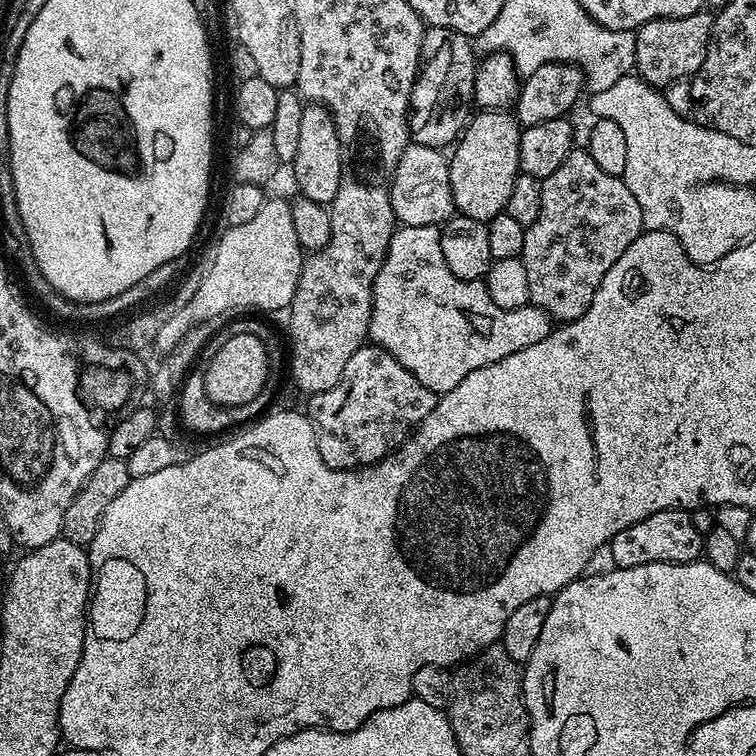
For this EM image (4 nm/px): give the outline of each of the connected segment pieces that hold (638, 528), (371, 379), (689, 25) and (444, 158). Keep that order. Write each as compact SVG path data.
M667 508L658 510L658 514L650 514L650 518L642 518L642 522L634 522L634 526L626 526L626 530L618 530L610 542L610 549L618 568L647 564L692 564L701 559L704 537L705 533L695 529L691 511Z
M365 346L350 354L350 362L342 370L342 378L330 386L325 392L313 392L307 397L306 415L316 431L318 454L322 454L322 462L331 468L364 468L367 464L377 464L384 456L395 452L412 431L422 423L426 414L434 410L437 393L432 392L402 362L398 362L390 353L375 346Z
M705 10L682 18L658 18L635 29L635 71L640 79L660 90L676 80L695 76L702 66L702 58L706 58L713 19L713 13Z
M409 143L398 158L398 166L390 181L390 202L397 221L403 226L437 226L452 219L452 191L450 190L449 157L441 149Z

